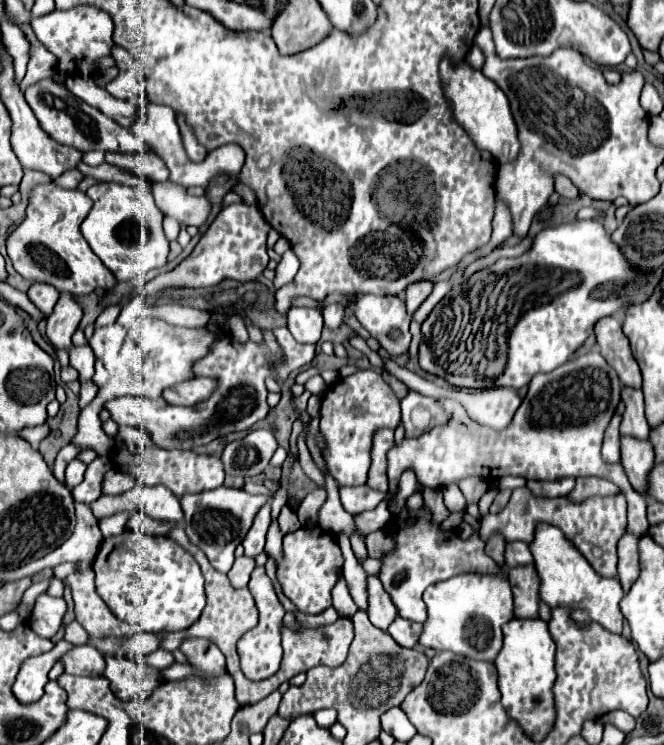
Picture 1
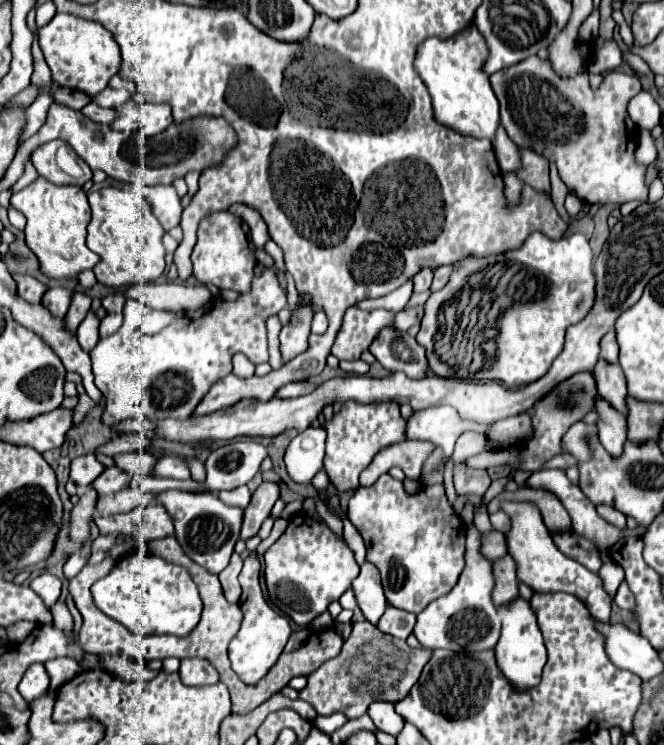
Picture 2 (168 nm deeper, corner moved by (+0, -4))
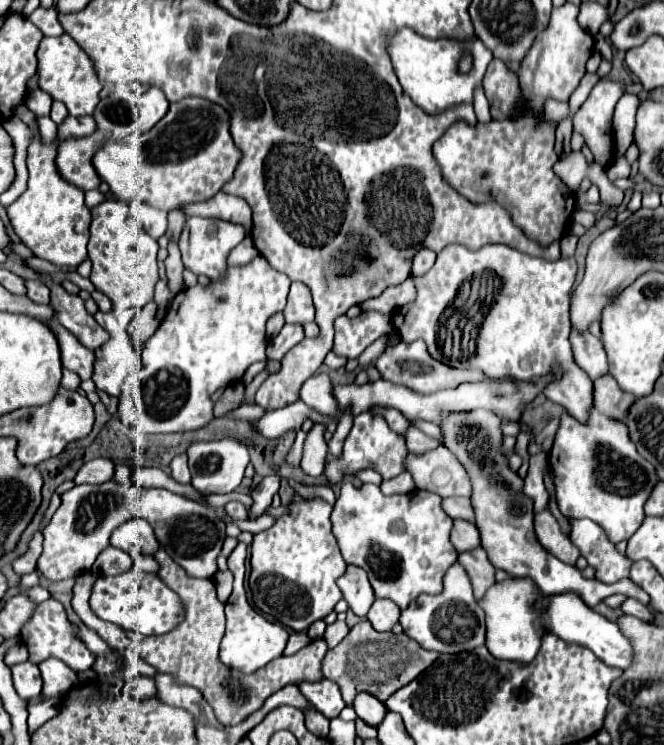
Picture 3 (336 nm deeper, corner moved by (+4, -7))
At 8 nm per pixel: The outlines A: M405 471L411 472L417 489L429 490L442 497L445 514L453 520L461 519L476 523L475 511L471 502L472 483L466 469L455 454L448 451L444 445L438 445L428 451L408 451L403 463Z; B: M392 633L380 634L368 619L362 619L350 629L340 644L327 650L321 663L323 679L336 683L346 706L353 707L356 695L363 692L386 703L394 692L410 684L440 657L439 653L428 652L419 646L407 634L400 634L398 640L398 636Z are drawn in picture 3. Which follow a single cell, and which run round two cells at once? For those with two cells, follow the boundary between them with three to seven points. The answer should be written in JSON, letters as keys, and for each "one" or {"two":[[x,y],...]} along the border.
{"A":{"two":[[470,497],[454,495],[447,497],[442,502]]},"B":"one"}

